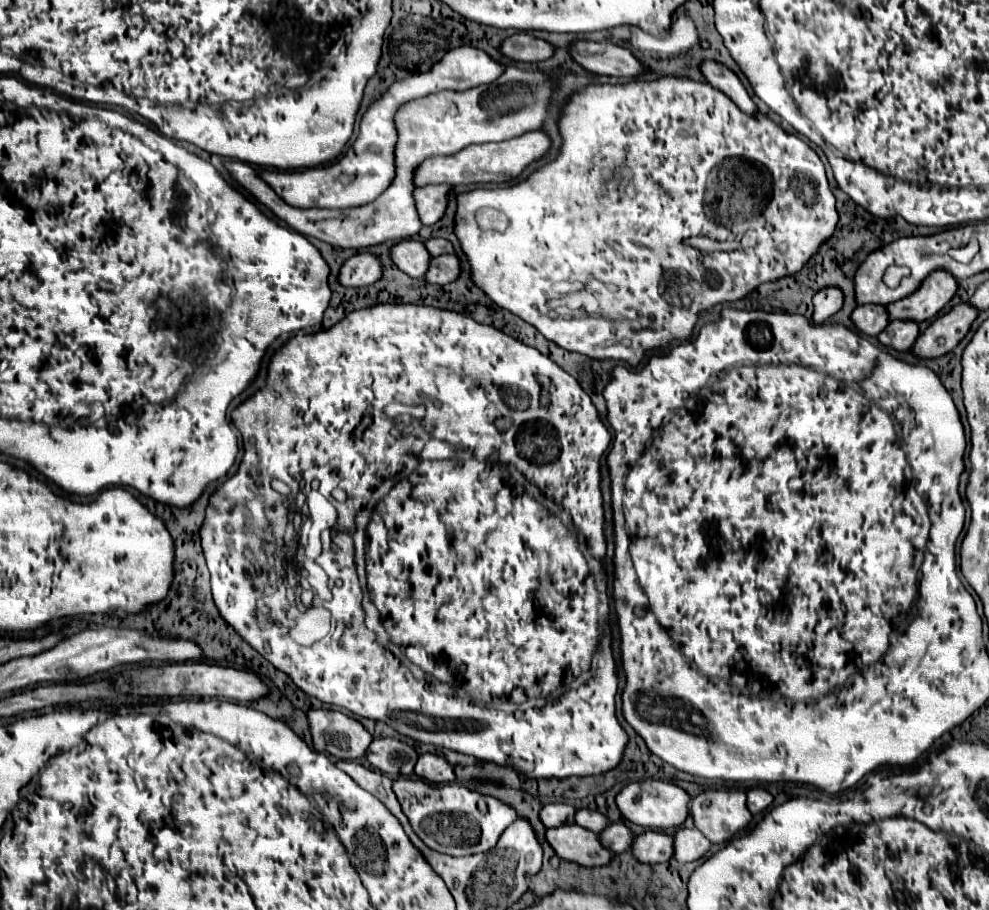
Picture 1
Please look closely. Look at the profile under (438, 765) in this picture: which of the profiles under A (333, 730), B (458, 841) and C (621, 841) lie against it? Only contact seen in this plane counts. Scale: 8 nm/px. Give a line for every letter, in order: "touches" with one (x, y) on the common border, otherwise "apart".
A: apart
B: touches (434, 783)
C: apart

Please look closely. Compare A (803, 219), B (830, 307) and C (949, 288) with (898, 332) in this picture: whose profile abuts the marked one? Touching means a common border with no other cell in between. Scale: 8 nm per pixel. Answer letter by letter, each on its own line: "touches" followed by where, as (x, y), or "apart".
A: apart
B: apart
C: touches (906, 318)

